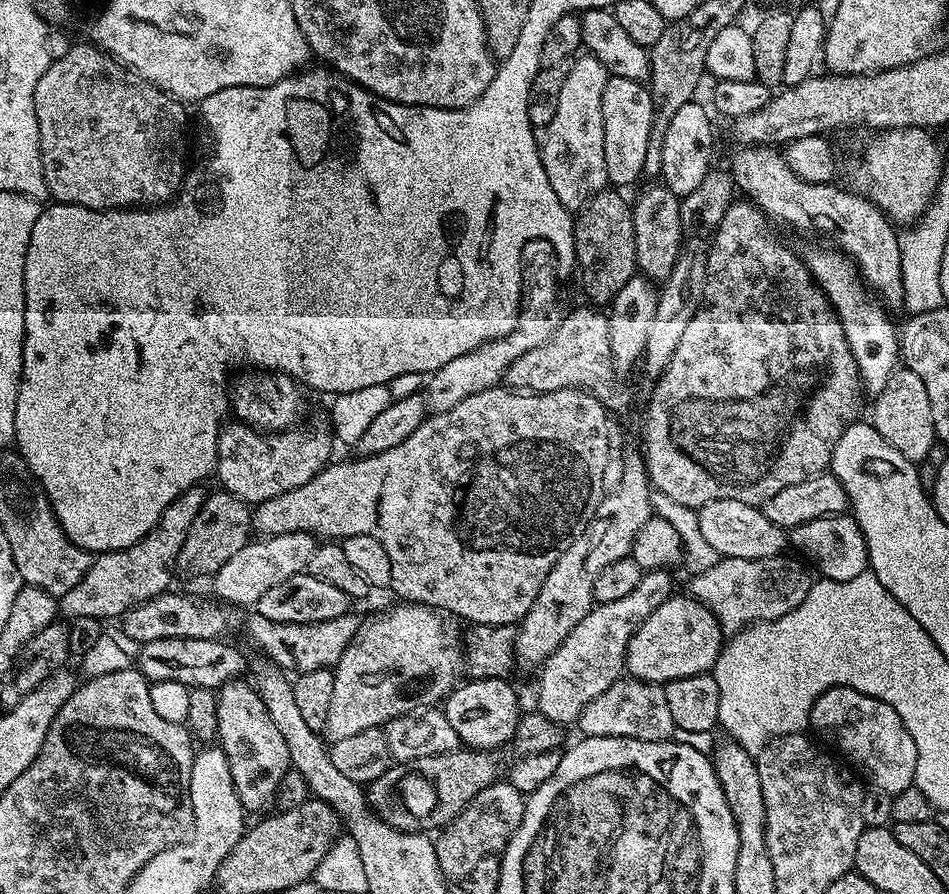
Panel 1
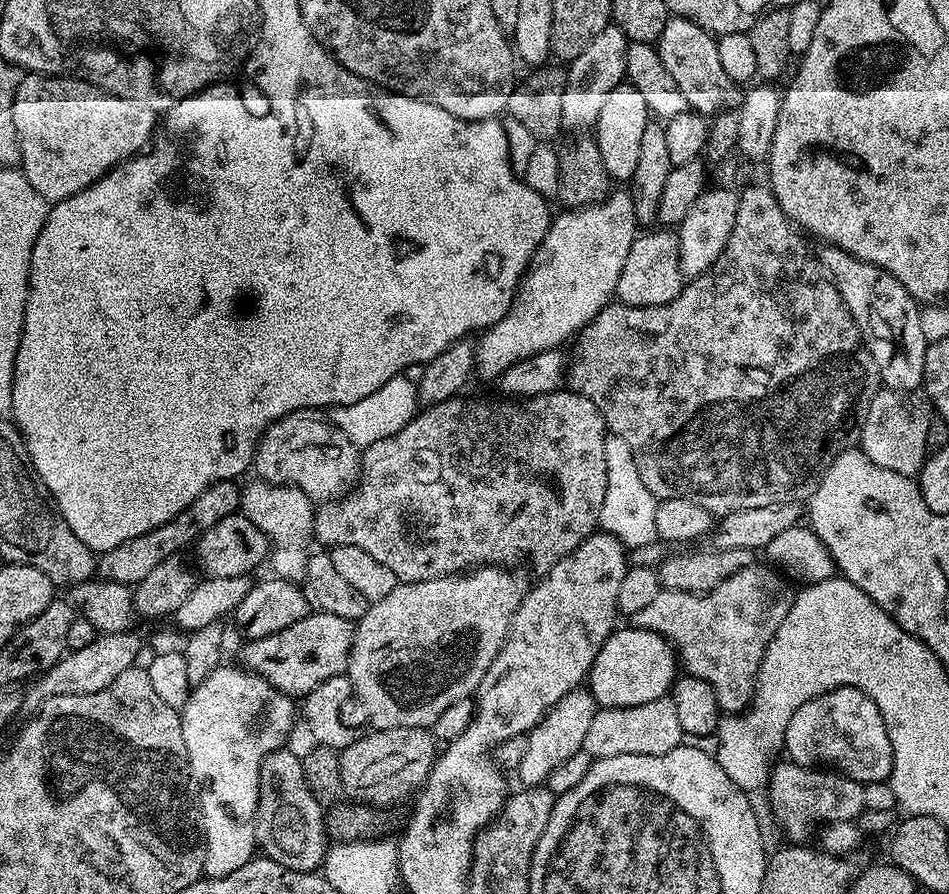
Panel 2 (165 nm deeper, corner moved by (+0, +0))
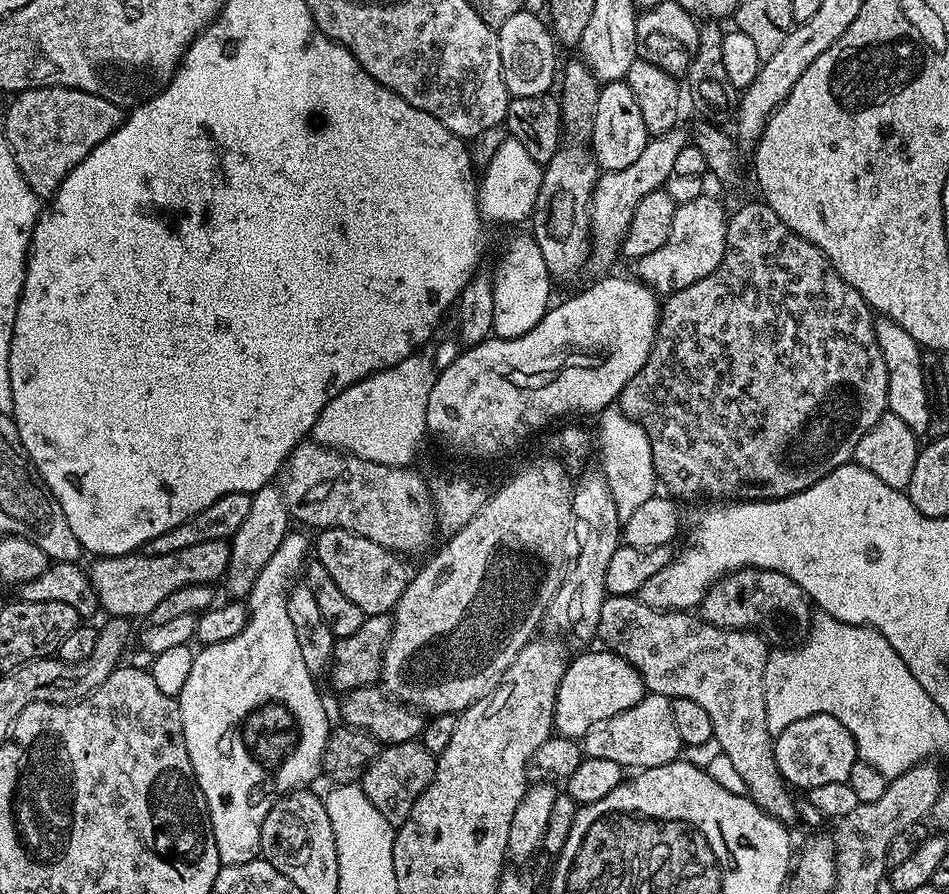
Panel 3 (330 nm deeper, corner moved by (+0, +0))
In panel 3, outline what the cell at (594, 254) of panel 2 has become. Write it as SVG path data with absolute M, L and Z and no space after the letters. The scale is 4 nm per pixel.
M677 126L667 132L665 136L651 137L642 150L642 155L630 166L623 170L601 171L596 178L594 194L592 195L592 223L590 225L590 260L598 267L604 268L612 264L622 252L624 235L638 208L638 202L646 198L646 194L659 192L673 176L674 161L678 153L690 142L690 132L684 126Z

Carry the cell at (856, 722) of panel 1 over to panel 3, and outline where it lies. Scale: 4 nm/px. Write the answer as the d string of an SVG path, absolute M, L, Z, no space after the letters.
M815 712L810 718L798 718L798 722L790 722L786 730L778 733L774 740L778 770L793 789L807 790L814 784L834 782L838 778L847 778L854 760L853 749L856 740L830 714Z

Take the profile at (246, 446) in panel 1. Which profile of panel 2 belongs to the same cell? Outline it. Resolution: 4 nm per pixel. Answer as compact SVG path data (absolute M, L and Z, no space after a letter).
M259 478L253 481L243 485L240 512L268 536L271 575L277 580L303 581L311 544L314 544L314 502L297 488L268 484Z

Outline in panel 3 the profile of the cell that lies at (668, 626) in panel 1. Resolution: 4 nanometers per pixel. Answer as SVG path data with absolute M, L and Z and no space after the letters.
M599 651L573 655L562 674L552 723L555 731L563 737L583 738L594 722L602 722L602 718L614 718L614 714L630 710L630 706L634 706L646 694L644 679L629 660L616 652Z

